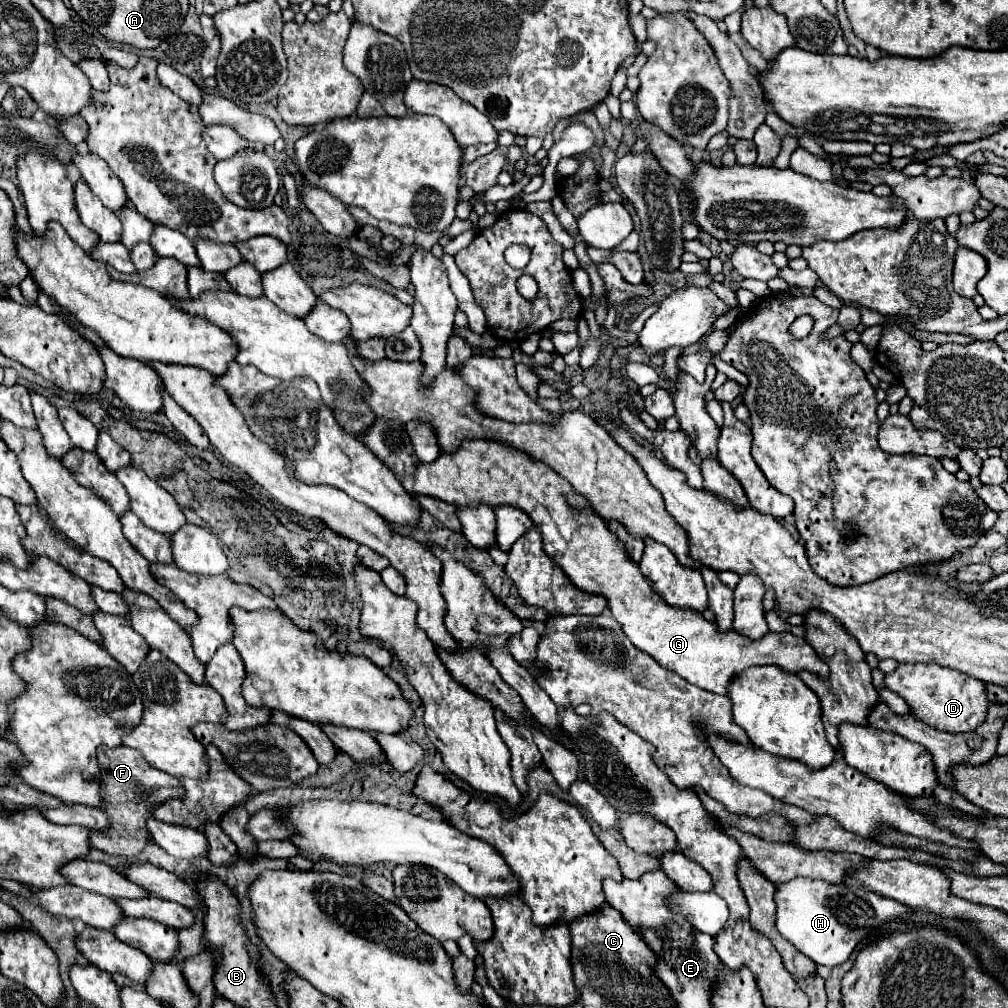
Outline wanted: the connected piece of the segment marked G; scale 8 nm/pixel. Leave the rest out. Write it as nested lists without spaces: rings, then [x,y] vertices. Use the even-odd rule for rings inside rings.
[[[380,416],[374,420],[372,428],[360,432],[360,438],[364,444],[368,444],[372,452],[376,452],[376,456],[380,456],[380,460],[384,460],[392,468],[396,478],[410,494],[426,494],[454,506],[462,504],[478,506],[484,502],[488,506],[512,504],[522,508],[532,518],[532,522],[540,526],[544,552],[548,552],[548,556],[552,556],[556,564],[564,568],[570,580],[584,592],[596,592],[606,596],[612,608],[612,616],[618,620],[618,624],[622,626],[624,634],[632,640],[632,644],[638,650],[650,654],[660,666],[676,672],[694,686],[714,694],[726,694],[730,678],[756,664],[776,664],[788,672],[808,670],[822,678],[828,676],[828,666],[816,656],[816,652],[812,650],[812,646],[808,646],[804,638],[798,638],[790,632],[768,632],[760,640],[744,640],[744,636],[740,636],[740,632],[732,632],[732,628],[728,632],[720,632],[720,628],[716,628],[716,622],[706,620],[700,612],[670,606],[666,600],[662,600],[660,594],[656,594],[652,582],[646,576],[642,576],[640,566],[628,556],[624,544],[620,544],[616,534],[610,532],[604,520],[600,520],[596,512],[592,512],[592,508],[588,508],[588,504],[584,504],[584,500],[580,500],[580,496],[572,492],[572,486],[562,476],[556,476],[556,472],[552,472],[546,464],[540,464],[540,460],[532,460],[532,456],[524,456],[524,452],[508,448],[508,444],[488,444],[486,440],[468,440],[468,444],[460,444],[456,452],[442,450],[442,454],[432,464],[424,464],[416,460],[406,426],[396,424],[396,420],[380,420]]]

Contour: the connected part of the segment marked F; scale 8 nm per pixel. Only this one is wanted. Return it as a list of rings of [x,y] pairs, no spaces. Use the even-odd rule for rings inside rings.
[[[126,746],[98,748],[98,764],[100,764],[100,774],[102,774],[102,780],[100,780],[100,796],[104,798],[102,810],[108,814],[110,828],[106,828],[104,832],[90,832],[90,844],[106,854],[120,854],[124,858],[132,858],[142,852],[142,848],[146,846],[150,838],[146,830],[150,804],[176,798],[174,794],[182,788],[182,784],[178,782],[178,778],[166,772],[160,772],[158,768],[152,768],[140,752]],[[140,790],[148,792],[150,798],[144,800],[140,794],[136,794]]]

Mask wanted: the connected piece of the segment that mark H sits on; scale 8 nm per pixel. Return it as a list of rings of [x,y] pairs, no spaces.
[[[796,878],[776,886],[776,928],[812,962],[834,968],[844,964],[856,944],[882,926],[886,920],[904,918],[908,908],[896,900],[888,900],[876,892],[860,888],[854,882],[828,884],[826,880]]]

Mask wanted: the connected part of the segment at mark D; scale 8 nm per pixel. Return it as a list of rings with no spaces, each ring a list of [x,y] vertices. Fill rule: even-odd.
[[[900,664],[896,672],[886,676],[886,688],[900,694],[918,720],[944,732],[972,732],[986,718],[988,696],[984,684],[964,672],[952,672],[950,668],[940,668],[936,664]]]

